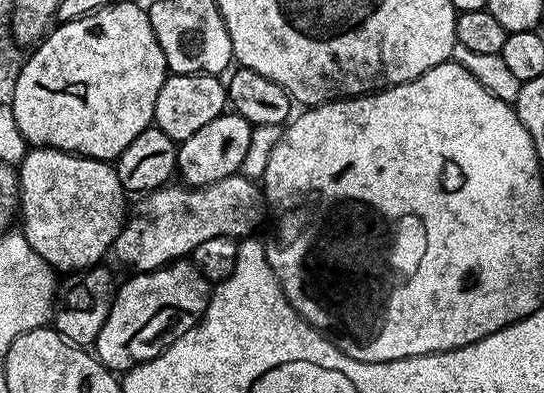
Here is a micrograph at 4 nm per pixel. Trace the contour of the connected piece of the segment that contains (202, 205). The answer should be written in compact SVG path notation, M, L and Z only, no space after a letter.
M242 175L226 177L204 189L184 187L179 183L171 183L161 189L140 196L135 206L130 206L115 237L113 257L123 265L128 265L135 273L148 273L169 265L173 261L186 258L205 239L217 237L233 237L242 239L252 232L251 229L259 221L259 205L261 209L261 189L252 178Z

